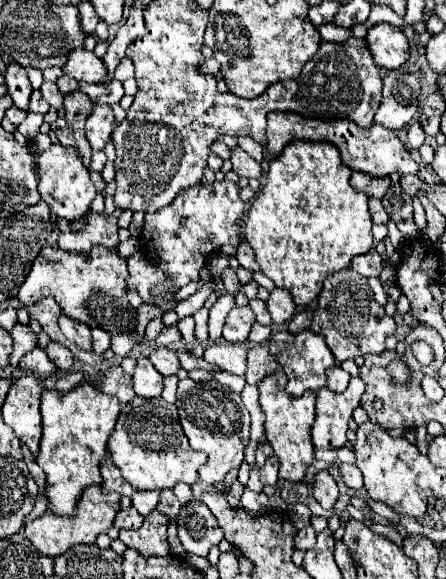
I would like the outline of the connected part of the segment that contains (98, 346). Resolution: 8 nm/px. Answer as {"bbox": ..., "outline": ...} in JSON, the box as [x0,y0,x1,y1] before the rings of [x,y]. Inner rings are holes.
{"bbox":[92,328,110,354],"outline":[[[92,328],[92,338],[94,338],[94,352],[102,354],[110,348],[110,334],[100,330],[100,328]]]}

